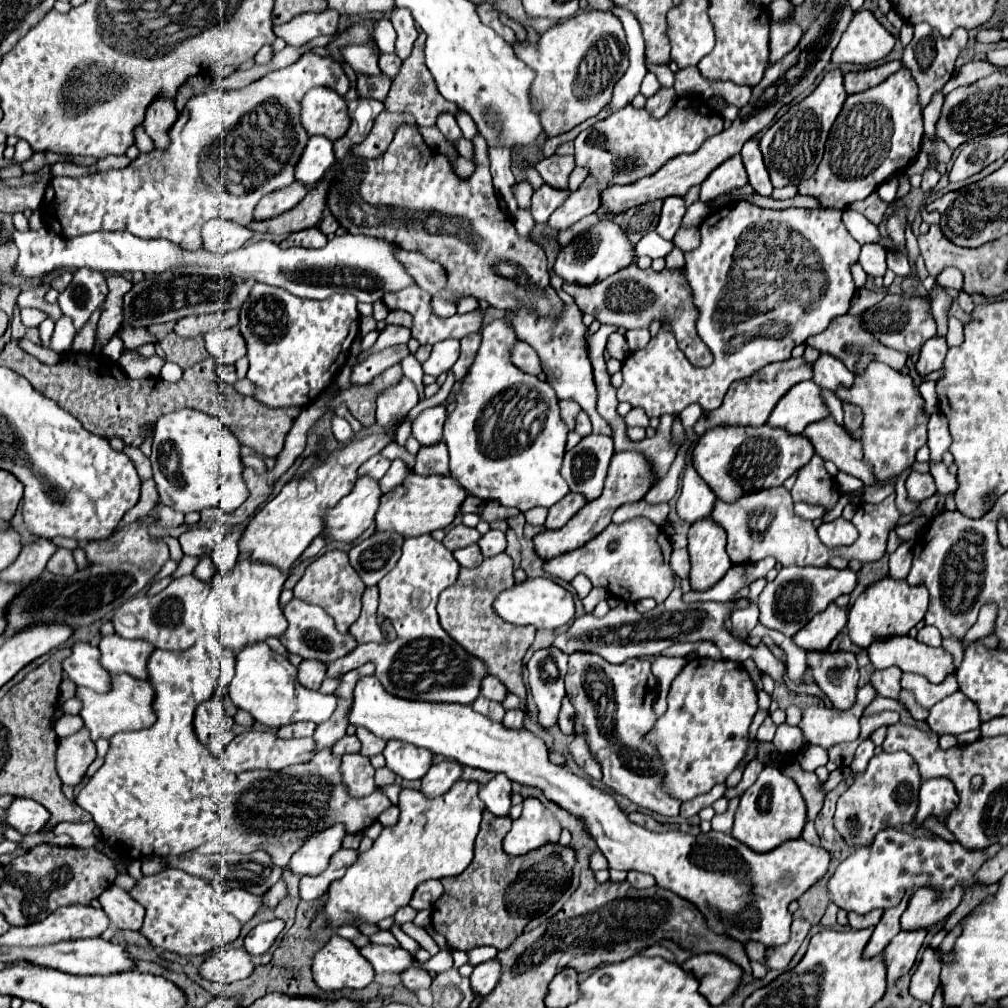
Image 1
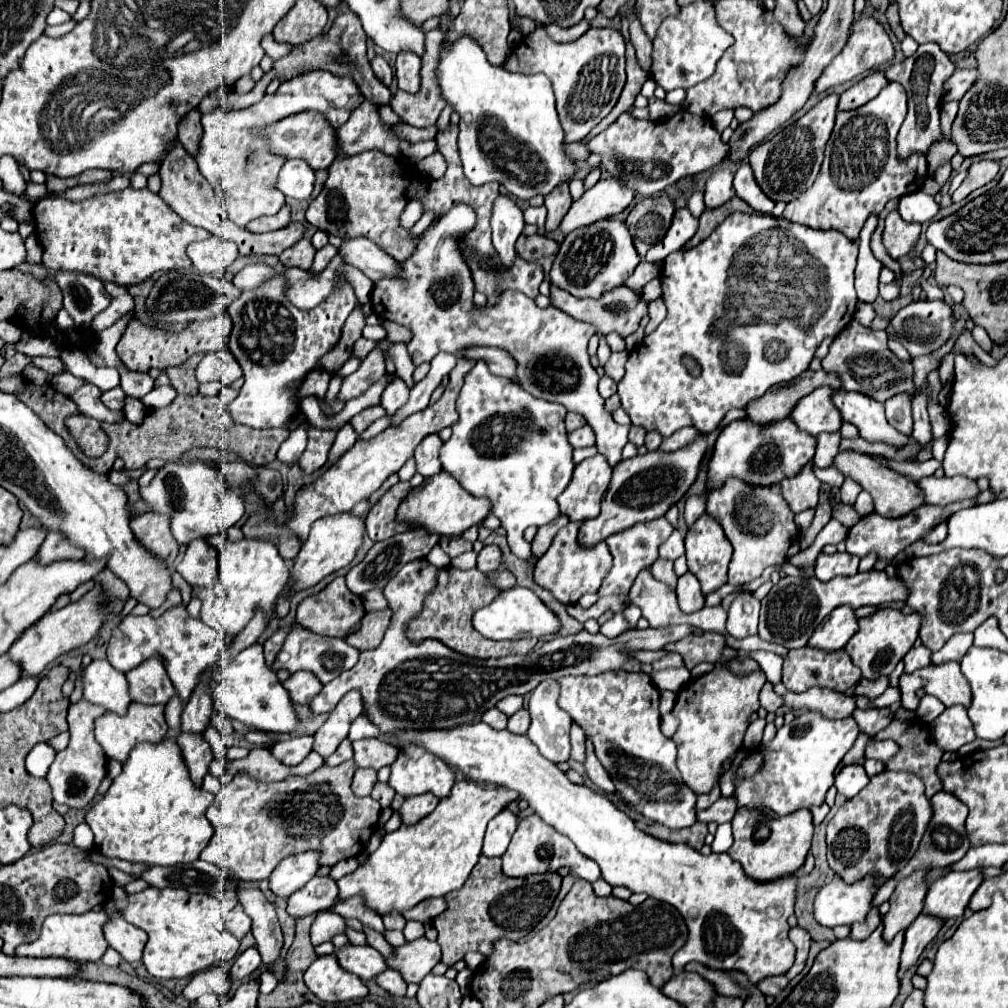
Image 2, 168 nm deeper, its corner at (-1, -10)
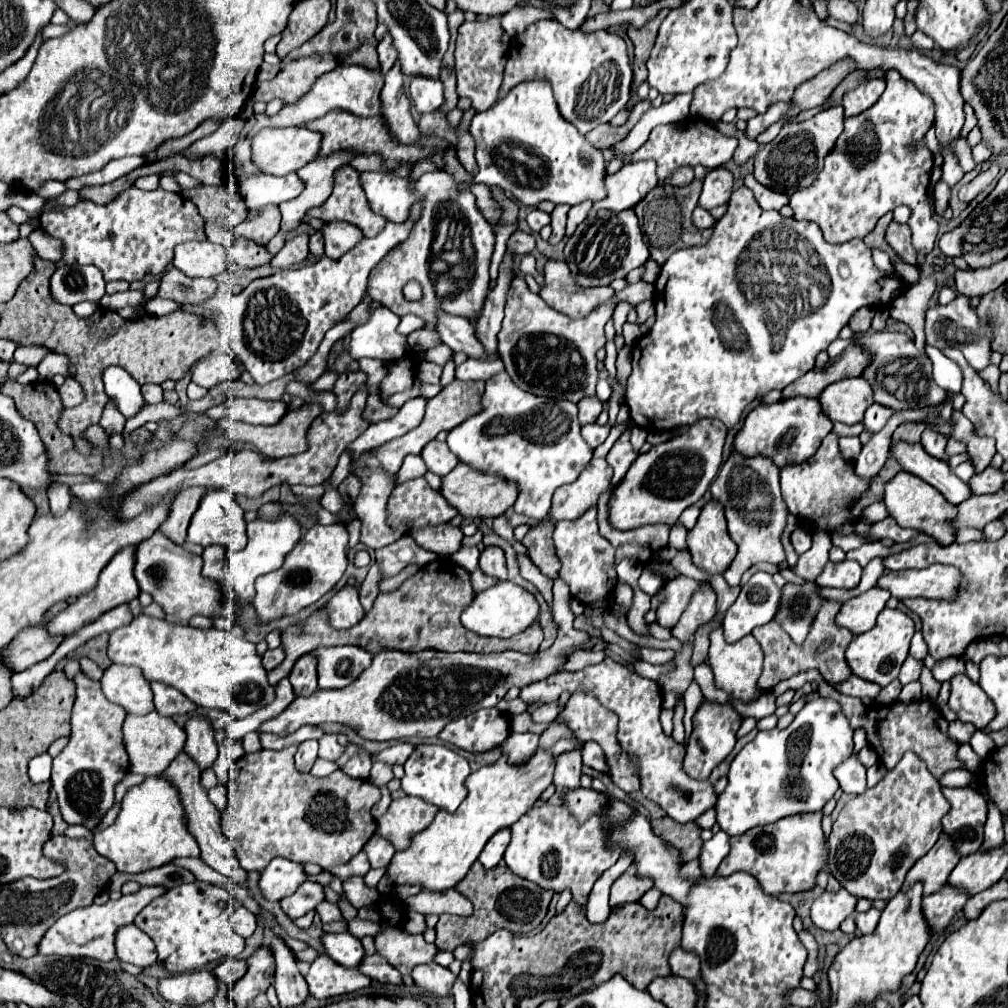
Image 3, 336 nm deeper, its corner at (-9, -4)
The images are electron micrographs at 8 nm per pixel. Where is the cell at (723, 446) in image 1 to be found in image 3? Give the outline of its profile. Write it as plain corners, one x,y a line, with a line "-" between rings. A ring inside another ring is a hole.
784,399
772,405
758,405
756,409
752,409
734,437
732,451
742,457
768,457
778,469
782,469
790,463
804,463
808,457
812,457
830,431
832,423
828,421
828,417
822,415
818,399

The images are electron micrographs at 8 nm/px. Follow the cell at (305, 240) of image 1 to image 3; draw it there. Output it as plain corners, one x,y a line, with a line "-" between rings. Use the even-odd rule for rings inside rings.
306,233
296,235
294,239
288,239
286,245
276,253
276,257
274,257
274,261
270,265
272,267
278,267
278,269
288,269
290,265
296,265
296,263
306,261
306,257
310,255
308,239
310,237

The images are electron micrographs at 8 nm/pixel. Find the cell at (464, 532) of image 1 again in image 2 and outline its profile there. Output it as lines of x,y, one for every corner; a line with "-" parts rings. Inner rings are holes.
440,537
440,543
438,543
450,557
456,557
460,553
466,553
466,551
472,551
472,543
468,543
466,539
462,537

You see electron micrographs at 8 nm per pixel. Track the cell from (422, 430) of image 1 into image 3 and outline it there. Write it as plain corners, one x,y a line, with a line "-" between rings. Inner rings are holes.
436,439
430,441
430,443
422,449
420,455
422,455
428,471
432,471
432,473
436,473
436,475
440,475
440,477
448,475
448,473
460,463
458,457
448,449
448,445
442,443
442,441
436,441

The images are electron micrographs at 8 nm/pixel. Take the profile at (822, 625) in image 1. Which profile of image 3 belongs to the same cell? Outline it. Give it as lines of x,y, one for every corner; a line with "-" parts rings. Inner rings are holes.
872,587
870,591
842,603
836,615
836,625
850,629
854,635
860,635
874,627
876,617
884,609
888,599
890,599
890,593
884,593
882,589

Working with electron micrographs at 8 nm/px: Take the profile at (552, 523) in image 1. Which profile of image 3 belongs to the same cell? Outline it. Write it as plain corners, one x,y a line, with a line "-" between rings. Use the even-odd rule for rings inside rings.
546,519
544,523
538,523
534,527
530,527
528,535
522,539
522,543
528,547
528,555
532,559
532,563
550,579
558,577
558,569
560,569
560,561
556,557
556,549
554,549
554,529
556,523
552,519

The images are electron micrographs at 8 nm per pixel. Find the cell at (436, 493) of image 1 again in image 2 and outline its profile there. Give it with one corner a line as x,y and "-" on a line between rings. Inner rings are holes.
440,473
434,477
428,477
420,487
412,489
410,495
402,501
402,505
398,507
398,519
400,521
414,521
420,523
426,531
436,533
436,535
460,535
464,533
468,527
478,525
486,519
486,515
490,513
490,503
484,497
474,497
470,495
466,489
460,487
460,483
448,475
448,473

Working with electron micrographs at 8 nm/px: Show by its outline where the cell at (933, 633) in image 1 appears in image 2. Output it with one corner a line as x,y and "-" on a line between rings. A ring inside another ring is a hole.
924,645
912,647
904,657
904,673
912,673
916,669
928,667
930,665
930,655
932,655
932,651
928,651
928,647
924,647

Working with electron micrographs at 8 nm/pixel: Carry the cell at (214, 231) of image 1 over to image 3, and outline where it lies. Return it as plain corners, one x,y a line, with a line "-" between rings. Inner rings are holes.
186,241
176,245
174,267
190,277
218,277
226,271
228,251
220,243

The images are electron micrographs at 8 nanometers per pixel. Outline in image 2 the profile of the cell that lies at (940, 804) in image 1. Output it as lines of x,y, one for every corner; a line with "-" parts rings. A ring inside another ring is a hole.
946,791
936,793
930,801
932,801
932,807
934,807
934,817
932,817
932,821
930,821
930,825
928,825
928,831
924,833
924,839
922,839
922,843
920,843
920,849
916,851
916,855
910,859
910,863
908,863
894,879
888,879
888,881
878,889
878,893
872,897
872,907
878,907
878,905
882,905
884,901
888,901
888,897
892,895
896,883
898,883
902,877
906,877
906,875
910,875
910,873
914,873
914,871
918,871
918,869
926,869
926,867
944,869
944,867
948,867
948,865
954,865
954,863
960,861
960,859
966,855
966,851
970,849
968,835
966,835
966,829
964,829
964,821
966,821
966,815
968,815
968,807
966,807
958,797
954,797
954,795
946,793

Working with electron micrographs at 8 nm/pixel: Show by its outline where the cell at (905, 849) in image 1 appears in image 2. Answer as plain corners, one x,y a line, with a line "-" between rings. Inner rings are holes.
840,877
824,885
814,899
814,919
822,927
864,923
876,887
870,877
848,885

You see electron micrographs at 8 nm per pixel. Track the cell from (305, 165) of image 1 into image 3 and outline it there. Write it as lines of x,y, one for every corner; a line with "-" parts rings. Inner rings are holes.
288,173
282,177
276,175
256,175
256,177
235,178
229,175
225,181
228,193
235,193
244,199
246,207
262,209
268,203
284,203
288,199
298,197
304,191
304,181
296,173

